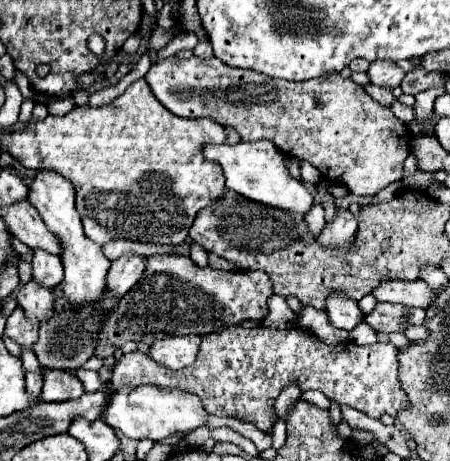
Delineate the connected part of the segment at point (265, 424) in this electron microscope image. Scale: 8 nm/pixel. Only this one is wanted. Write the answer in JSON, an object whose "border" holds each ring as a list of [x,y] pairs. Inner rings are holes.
{"border":[[[238,326],[238,328],[222,328],[222,332],[214,332],[214,336],[200,336],[200,338],[202,340],[200,340],[200,352],[196,356],[196,362],[190,364],[190,368],[182,368],[178,372],[158,364],[156,360],[152,360],[142,352],[124,354],[118,366],[114,368],[108,388],[116,390],[120,386],[140,386],[140,384],[156,384],[162,388],[182,388],[186,392],[196,394],[202,400],[206,412],[216,416],[238,416],[246,422],[256,424],[262,432],[270,430],[272,426],[270,410],[274,408],[274,400],[278,398],[280,390],[288,382],[298,382],[300,390],[320,390],[330,400],[336,400],[342,406],[344,404],[352,406],[370,418],[380,418],[382,414],[396,416],[398,410],[408,406],[406,394],[398,384],[398,360],[396,360],[398,348],[392,346],[390,342],[358,346],[354,342],[347,341],[336,346],[328,346],[322,340],[318,340],[314,334],[298,326],[284,328],[284,330],[266,328],[266,326],[244,330],[242,326]]]}

